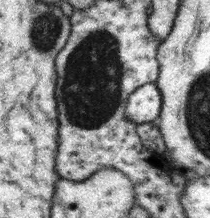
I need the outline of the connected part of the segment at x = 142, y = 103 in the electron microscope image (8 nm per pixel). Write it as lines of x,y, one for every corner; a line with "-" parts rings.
156,82
138,87
128,99
125,115
134,122
157,122
162,108
162,95

